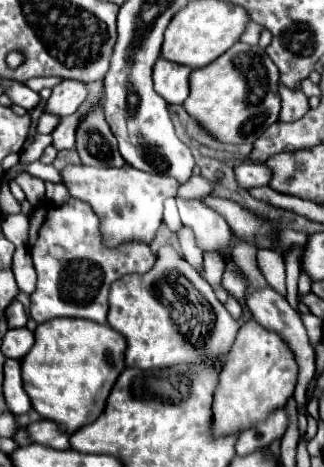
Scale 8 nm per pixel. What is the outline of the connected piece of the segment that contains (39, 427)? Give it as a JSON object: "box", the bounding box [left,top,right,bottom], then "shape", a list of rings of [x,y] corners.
{"box":[28,421,70,449],"shape":[[[38,421],[28,427],[28,433],[34,443],[42,443],[54,449],[68,449],[70,447],[70,435],[54,421]]]}

